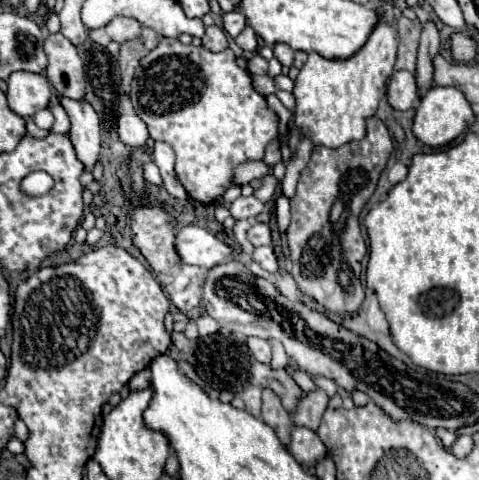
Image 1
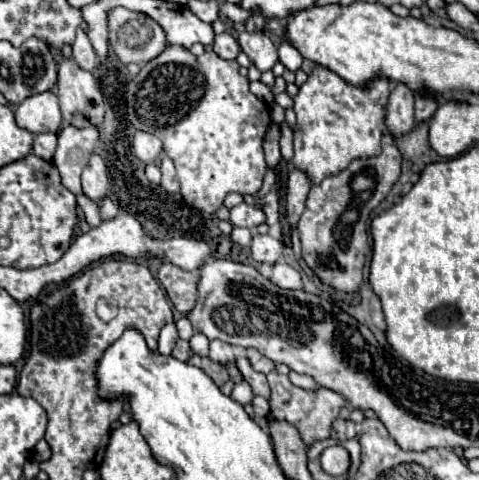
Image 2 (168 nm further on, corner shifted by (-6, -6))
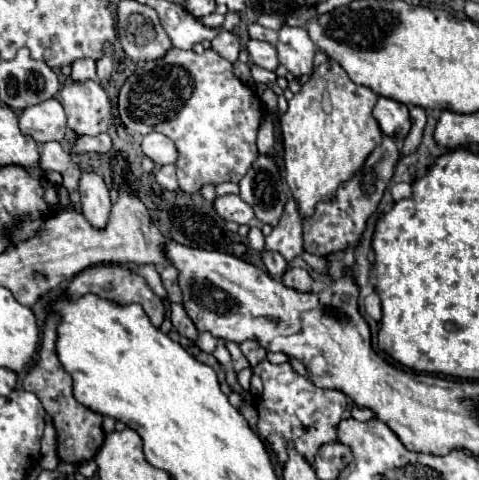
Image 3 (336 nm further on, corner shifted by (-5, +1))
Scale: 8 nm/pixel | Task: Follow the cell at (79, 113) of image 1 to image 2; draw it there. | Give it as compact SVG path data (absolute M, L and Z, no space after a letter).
M92 155L90 163L82 171L82 191L94 203L102 203L108 191L108 169L100 155Z

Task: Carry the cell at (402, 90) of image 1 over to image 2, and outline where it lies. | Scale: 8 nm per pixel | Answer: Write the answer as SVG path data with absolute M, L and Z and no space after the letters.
M394 85L384 117L388 133L396 139L414 129L414 93L406 85Z

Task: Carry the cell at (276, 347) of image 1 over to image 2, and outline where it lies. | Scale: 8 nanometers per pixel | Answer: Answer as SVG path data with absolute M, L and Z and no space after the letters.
M276 371L268 373L268 385L272 391L272 395L270 395L270 419L288 421L290 425L294 425L300 431L300 437L306 443L306 447L310 447L312 443L316 443L320 439L330 437L332 421L338 417L340 409L346 403L340 393L326 389L326 387L318 387L316 391L300 389L300 387L290 383L288 375L278 375Z

